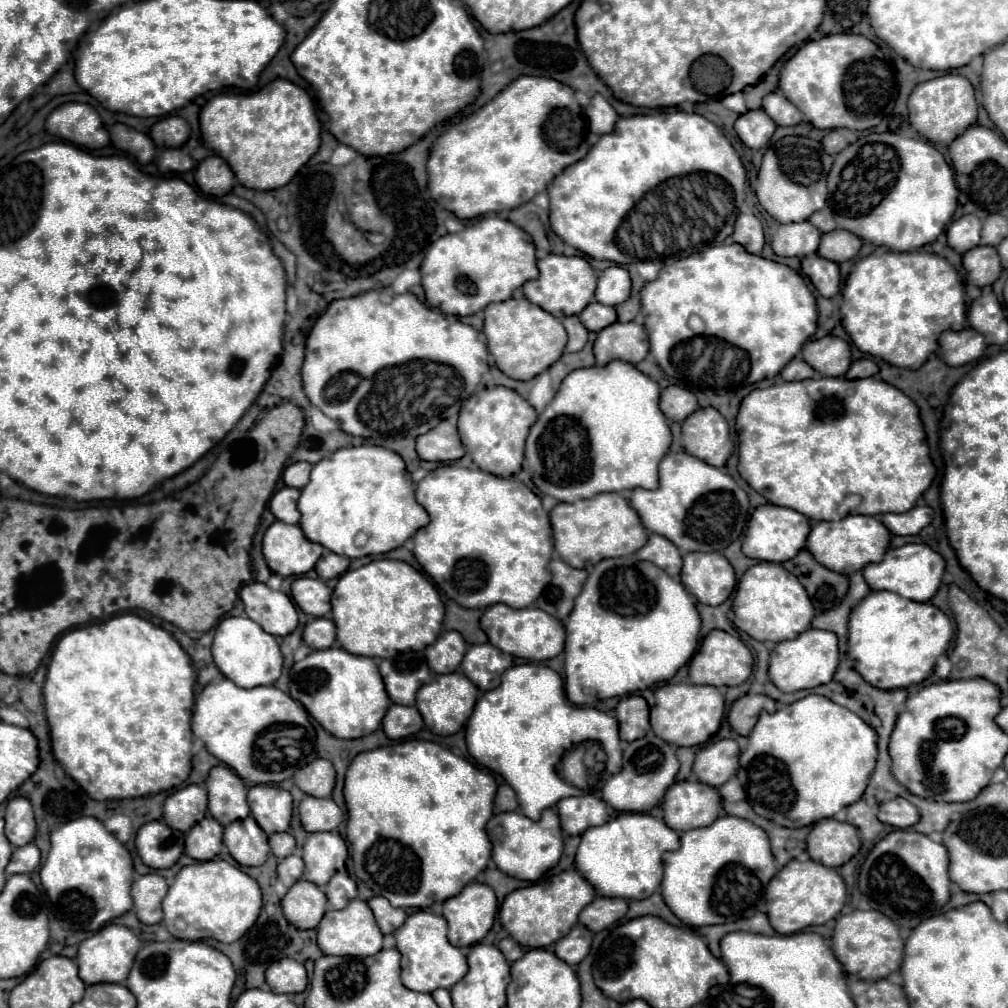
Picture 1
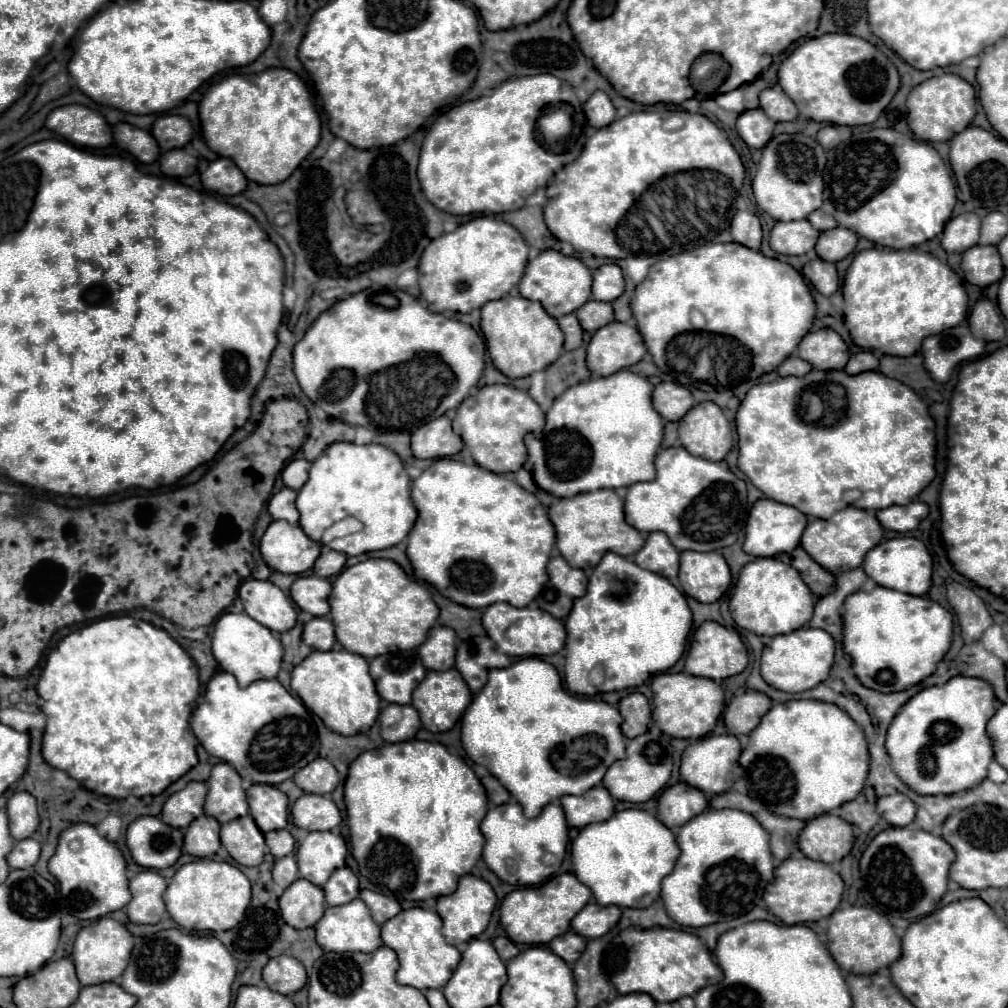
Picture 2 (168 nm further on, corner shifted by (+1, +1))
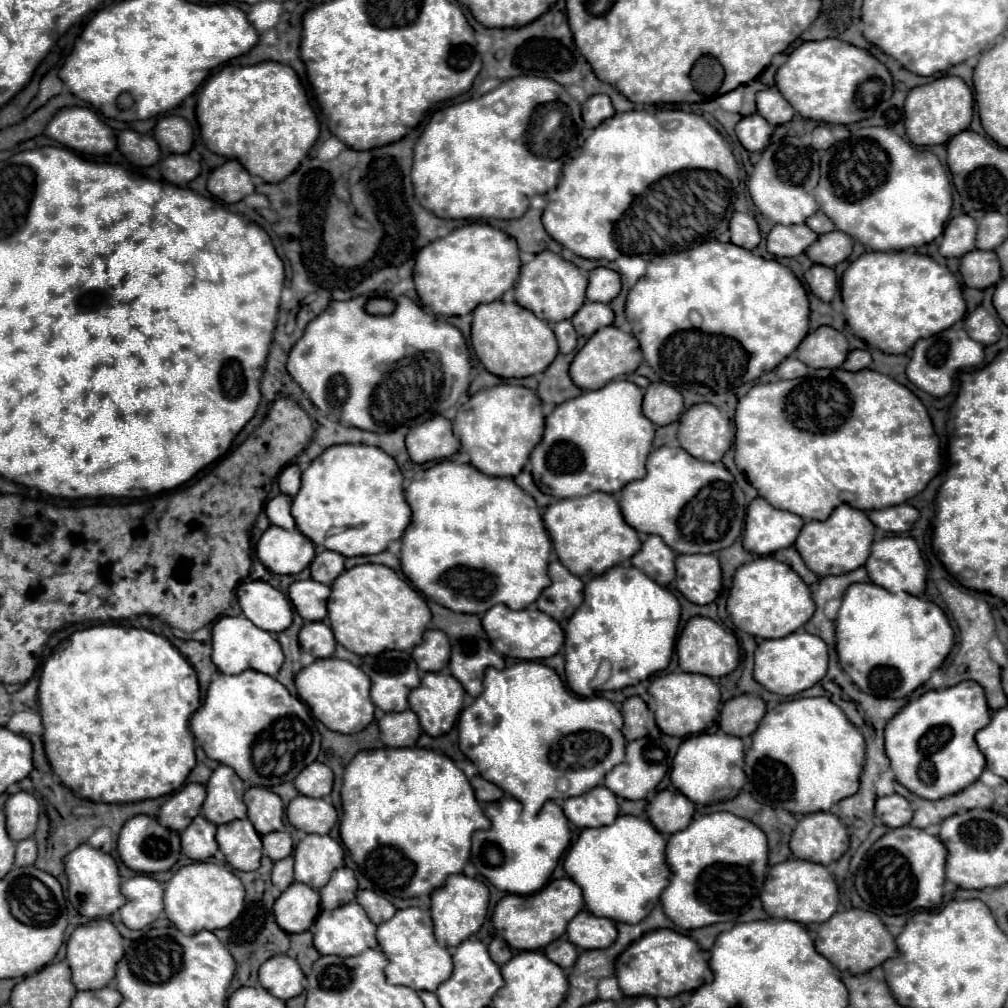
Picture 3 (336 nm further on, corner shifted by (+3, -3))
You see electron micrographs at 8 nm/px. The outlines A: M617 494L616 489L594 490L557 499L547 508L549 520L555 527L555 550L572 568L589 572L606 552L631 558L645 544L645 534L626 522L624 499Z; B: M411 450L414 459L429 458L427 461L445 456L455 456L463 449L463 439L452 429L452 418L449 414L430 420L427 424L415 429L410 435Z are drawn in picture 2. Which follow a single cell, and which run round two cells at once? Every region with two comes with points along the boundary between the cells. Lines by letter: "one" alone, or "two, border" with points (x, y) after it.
A: one
B: one

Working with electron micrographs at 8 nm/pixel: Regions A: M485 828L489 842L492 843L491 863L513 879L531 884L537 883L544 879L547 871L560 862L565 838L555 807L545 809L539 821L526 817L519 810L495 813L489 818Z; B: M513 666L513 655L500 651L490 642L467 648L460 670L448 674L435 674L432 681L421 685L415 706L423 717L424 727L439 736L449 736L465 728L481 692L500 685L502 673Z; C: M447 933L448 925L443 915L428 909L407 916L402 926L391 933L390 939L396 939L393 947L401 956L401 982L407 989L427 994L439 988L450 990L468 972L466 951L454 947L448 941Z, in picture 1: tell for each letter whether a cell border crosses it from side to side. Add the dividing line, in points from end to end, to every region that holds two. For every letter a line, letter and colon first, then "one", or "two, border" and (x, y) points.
A: one
B: two, border (459, 670), (470, 681), (480, 692)
C: one

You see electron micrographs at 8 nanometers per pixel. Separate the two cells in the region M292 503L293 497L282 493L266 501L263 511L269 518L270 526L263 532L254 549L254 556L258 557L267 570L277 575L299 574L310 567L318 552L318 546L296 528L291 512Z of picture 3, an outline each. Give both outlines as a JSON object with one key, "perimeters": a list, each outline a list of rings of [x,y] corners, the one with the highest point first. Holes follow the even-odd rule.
{"perimeters":[[[[282,493],[267,500],[263,511],[269,518],[270,525],[281,527],[284,530],[294,530],[296,522],[291,512],[292,503],[293,497]]],[[[270,525],[257,542],[254,556],[271,573],[294,575],[310,567],[317,552],[318,546],[296,527],[294,530],[284,530]]]]}

